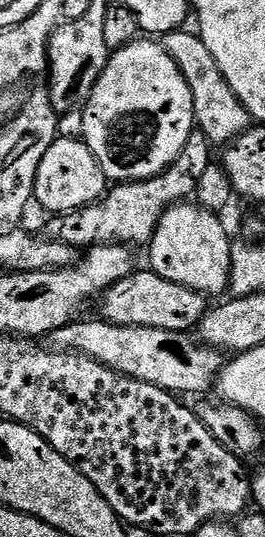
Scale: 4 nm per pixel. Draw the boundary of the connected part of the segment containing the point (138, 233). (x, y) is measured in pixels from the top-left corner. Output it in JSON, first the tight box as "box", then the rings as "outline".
{"box":[47,131,214,251],"outline":[[[199,131],[192,132],[186,147],[182,147],[182,155],[174,159],[174,163],[166,172],[145,181],[113,184],[93,205],[77,209],[74,213],[65,213],[63,216],[49,216],[47,236],[51,240],[63,241],[81,251],[87,251],[93,245],[147,246],[162,215],[166,215],[166,211],[173,205],[187,202],[195,194],[206,167],[213,164],[212,152],[214,146],[206,139],[206,135]]]}

